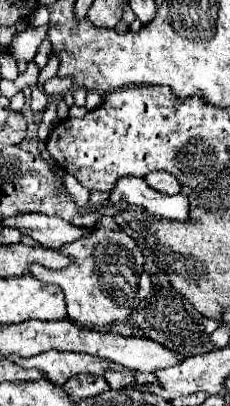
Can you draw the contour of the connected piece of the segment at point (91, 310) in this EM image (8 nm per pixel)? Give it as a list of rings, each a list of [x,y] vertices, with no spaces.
[[[111,216],[99,218],[95,226],[87,228],[85,236],[71,244],[63,244],[57,250],[73,260],[67,268],[49,270],[41,264],[31,264],[29,274],[43,284],[57,284],[63,290],[69,320],[103,328],[141,312],[143,322],[143,304],[153,288],[151,278],[147,272],[143,272],[143,254],[139,252],[137,244],[115,224]]]

